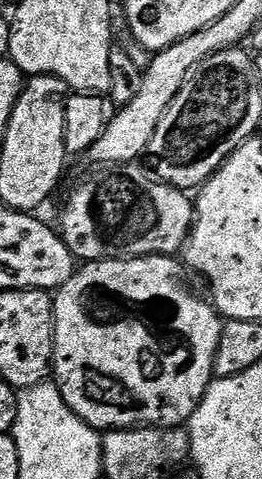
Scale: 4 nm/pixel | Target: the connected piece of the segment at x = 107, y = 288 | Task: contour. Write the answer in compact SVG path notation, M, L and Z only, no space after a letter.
M138 255L130 259L98 259L88 261L77 270L70 281L63 283L55 292L52 312L56 318L56 332L52 346L52 371L54 382L62 393L66 405L82 421L95 427L101 433L126 431L133 427L179 427L192 418L194 409L202 401L208 386L212 384L214 359L222 337L225 320L207 298L199 299L188 288L184 280L186 267L179 258L170 255Z

